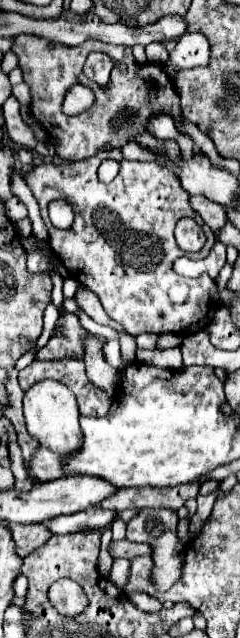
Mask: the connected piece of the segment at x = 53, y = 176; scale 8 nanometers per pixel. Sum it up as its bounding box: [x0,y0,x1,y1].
[24,150,220,336]

